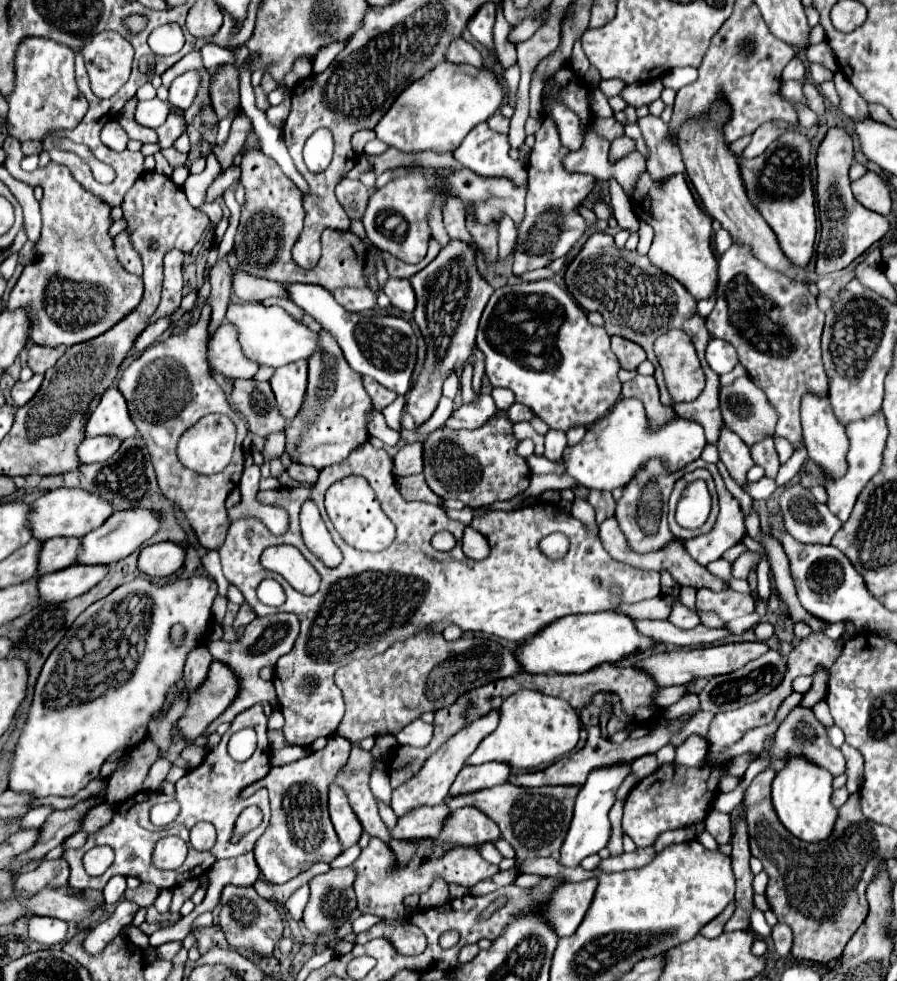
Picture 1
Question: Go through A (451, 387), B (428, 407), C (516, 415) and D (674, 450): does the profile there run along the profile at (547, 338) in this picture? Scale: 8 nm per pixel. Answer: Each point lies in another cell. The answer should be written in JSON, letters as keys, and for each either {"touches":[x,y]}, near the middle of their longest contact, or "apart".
{"A":"apart","B":{"touches":[481,315]},"C":{"touches":[526,407]},"D":{"touches":[606,414]}}

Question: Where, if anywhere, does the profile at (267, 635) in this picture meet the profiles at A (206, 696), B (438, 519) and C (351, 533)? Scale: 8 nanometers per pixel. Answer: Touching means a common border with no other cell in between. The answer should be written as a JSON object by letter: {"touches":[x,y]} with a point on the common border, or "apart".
{"A":{"touches":[235,697]},"B":{"touches":[298,634]},"C":"apart"}

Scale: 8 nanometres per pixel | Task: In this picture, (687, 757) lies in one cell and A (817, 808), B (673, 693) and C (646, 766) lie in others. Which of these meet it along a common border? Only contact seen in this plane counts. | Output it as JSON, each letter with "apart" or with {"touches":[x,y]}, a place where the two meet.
{"A":"apart","B":"apart","C":"apart"}

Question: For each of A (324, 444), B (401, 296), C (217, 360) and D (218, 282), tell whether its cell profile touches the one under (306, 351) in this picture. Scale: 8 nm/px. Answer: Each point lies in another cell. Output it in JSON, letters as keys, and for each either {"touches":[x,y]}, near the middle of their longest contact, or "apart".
{"A":{"touches":[319,346]},"B":"apart","C":{"touches":[241,345]},"D":{"touches":[226,310]}}

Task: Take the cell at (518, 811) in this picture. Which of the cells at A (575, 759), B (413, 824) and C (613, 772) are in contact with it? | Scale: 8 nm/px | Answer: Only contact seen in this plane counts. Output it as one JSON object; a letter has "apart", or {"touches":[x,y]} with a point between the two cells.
{"A":{"touches":[542,785]},"B":{"touches":[448,806]},"C":{"touches":[571,818]}}

